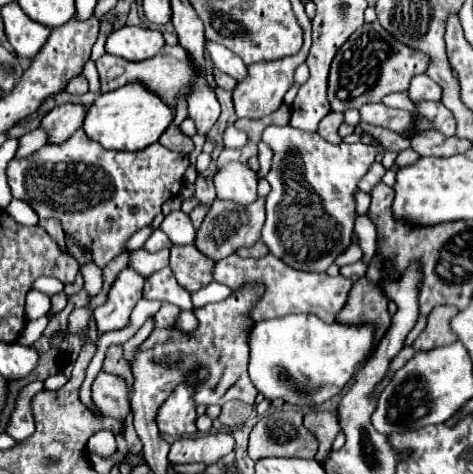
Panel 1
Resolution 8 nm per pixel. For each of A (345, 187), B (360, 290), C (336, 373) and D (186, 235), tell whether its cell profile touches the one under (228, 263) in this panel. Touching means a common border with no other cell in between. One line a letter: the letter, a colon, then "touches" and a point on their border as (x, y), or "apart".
A: touches (292, 267)
B: touches (345, 301)
C: touches (297, 313)
D: apart

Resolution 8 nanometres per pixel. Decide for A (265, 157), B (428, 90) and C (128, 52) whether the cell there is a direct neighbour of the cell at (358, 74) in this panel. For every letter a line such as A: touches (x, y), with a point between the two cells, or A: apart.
A: apart
B: touches (412, 78)
C: apart

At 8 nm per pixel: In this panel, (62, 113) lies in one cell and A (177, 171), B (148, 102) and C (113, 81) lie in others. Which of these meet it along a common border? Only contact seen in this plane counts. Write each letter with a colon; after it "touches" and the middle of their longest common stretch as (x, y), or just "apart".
A: touches (65, 140)
B: touches (84, 117)
C: apart

